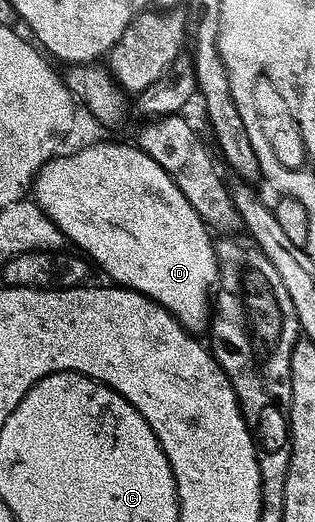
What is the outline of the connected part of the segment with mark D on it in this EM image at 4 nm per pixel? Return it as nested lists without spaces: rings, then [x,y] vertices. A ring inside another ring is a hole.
[[[98,142],[95,146],[84,147],[71,158],[59,156],[47,164],[38,173],[33,193],[42,211],[62,229],[73,245],[75,242],[79,246],[77,249],[97,269],[99,266],[111,278],[111,283],[152,299],[195,336],[211,325],[212,291],[218,284],[216,238],[210,235],[213,233],[205,218],[200,217],[188,202],[188,196],[176,188],[172,176],[168,176],[152,156],[134,144]]]

